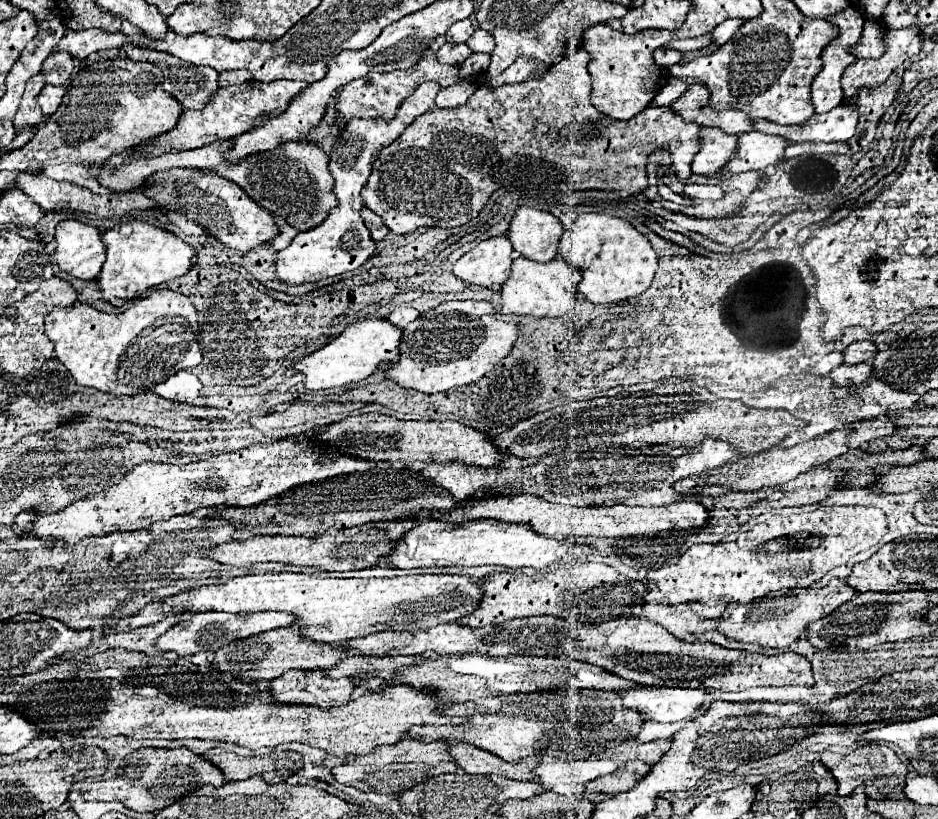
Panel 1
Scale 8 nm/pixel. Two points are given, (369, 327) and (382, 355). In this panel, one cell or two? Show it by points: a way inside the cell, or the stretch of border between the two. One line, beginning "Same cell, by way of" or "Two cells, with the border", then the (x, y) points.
Same cell, by way of (371, 341)

